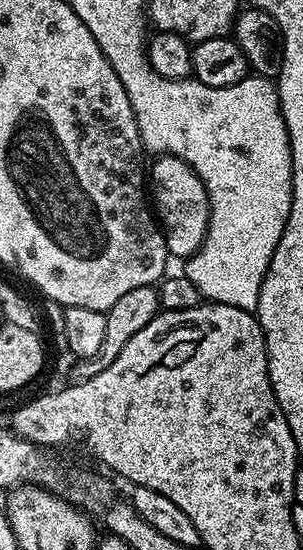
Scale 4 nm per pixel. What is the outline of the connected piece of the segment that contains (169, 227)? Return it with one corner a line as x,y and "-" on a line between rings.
160,154
149,166
149,198
153,203
154,213
167,241
168,255
175,254
180,260
195,255
207,235
211,219
211,205
207,199
207,189
185,160
172,154

